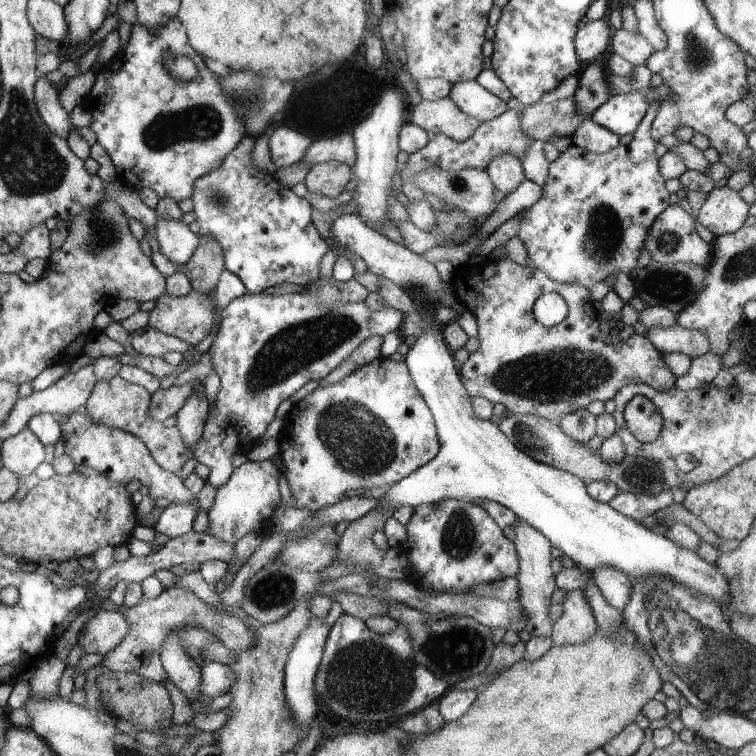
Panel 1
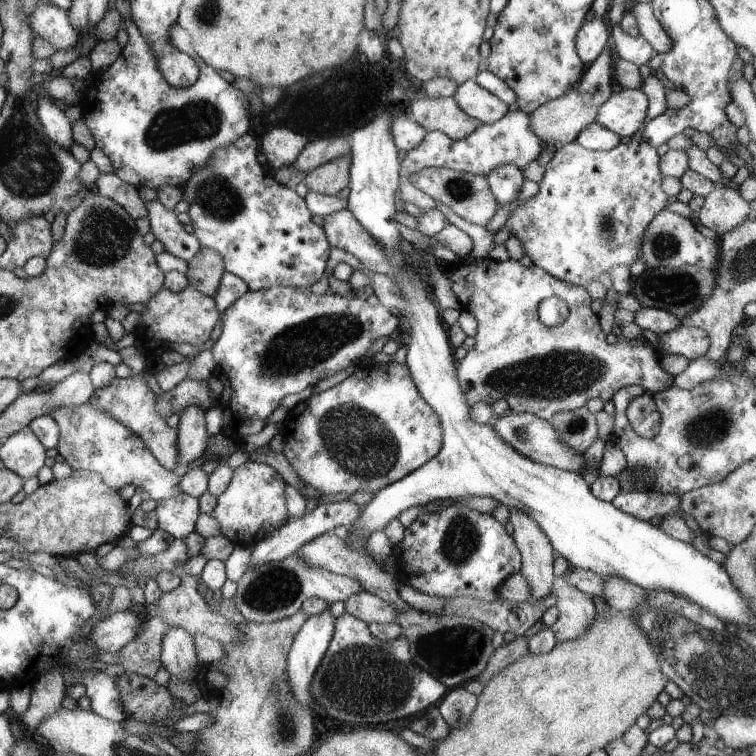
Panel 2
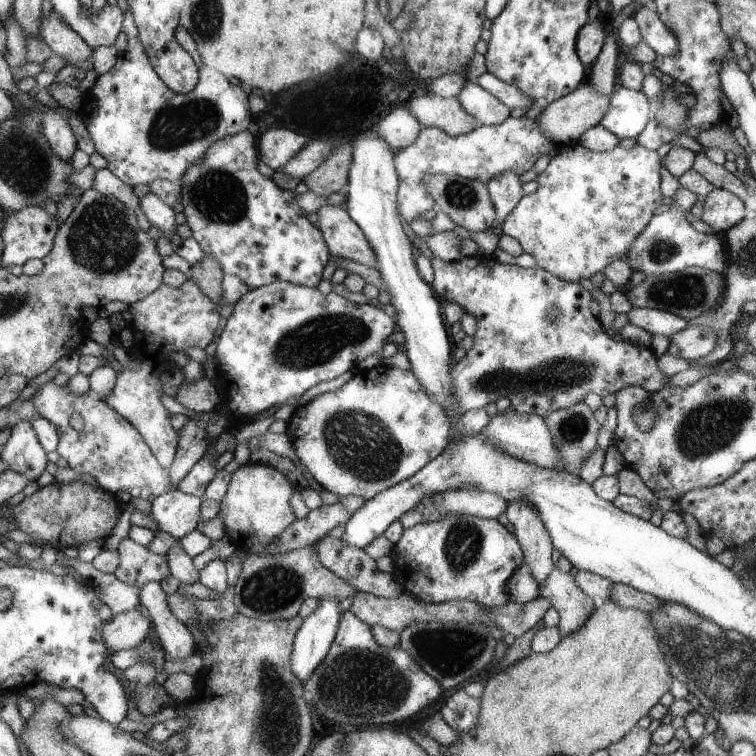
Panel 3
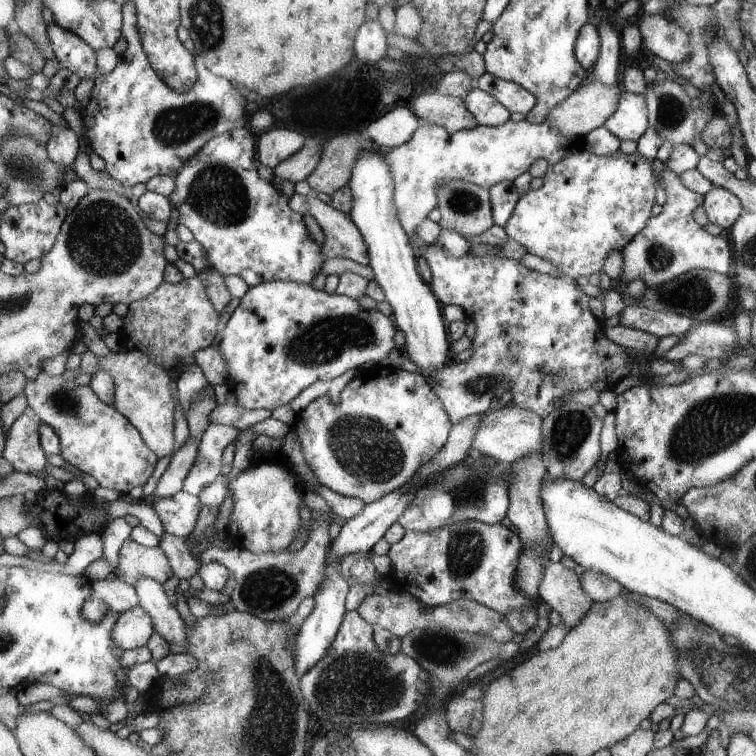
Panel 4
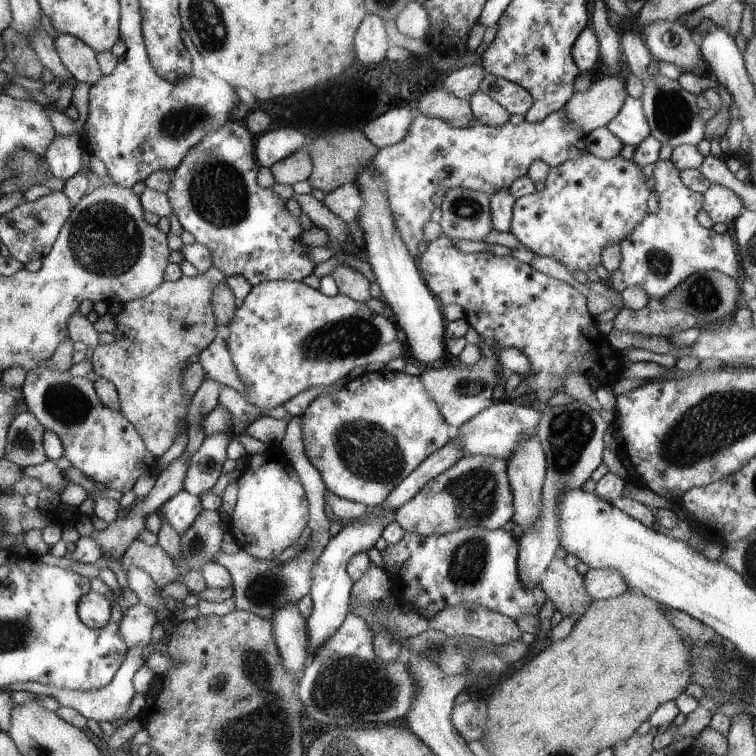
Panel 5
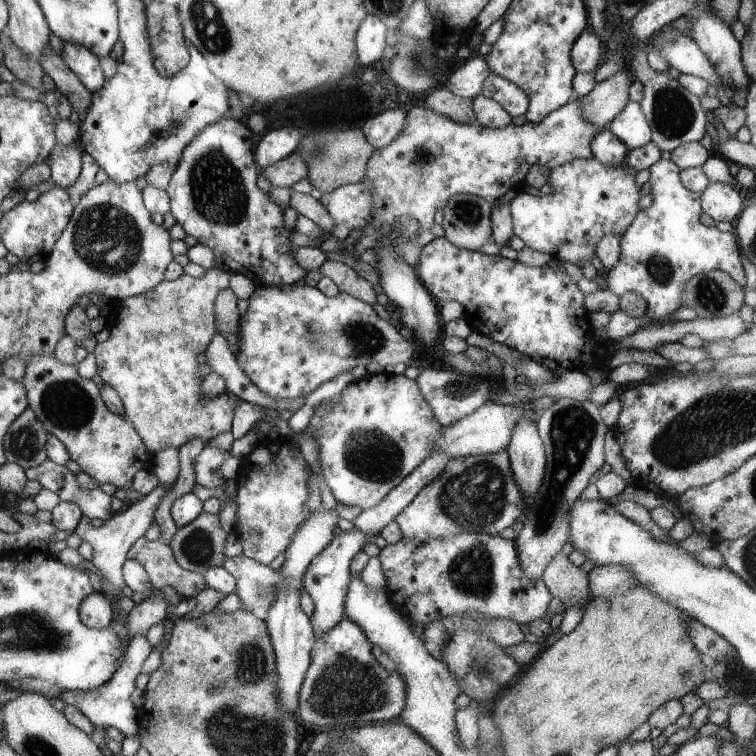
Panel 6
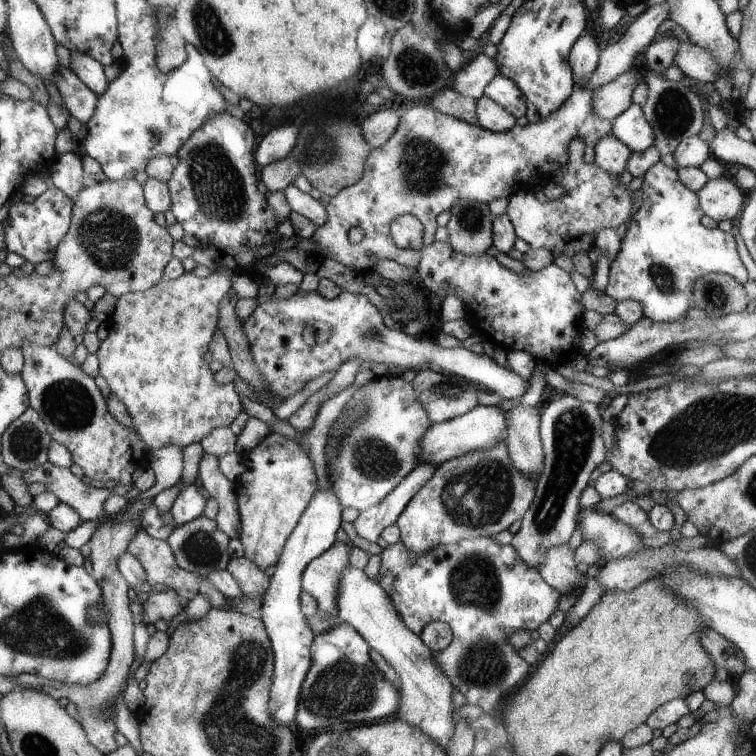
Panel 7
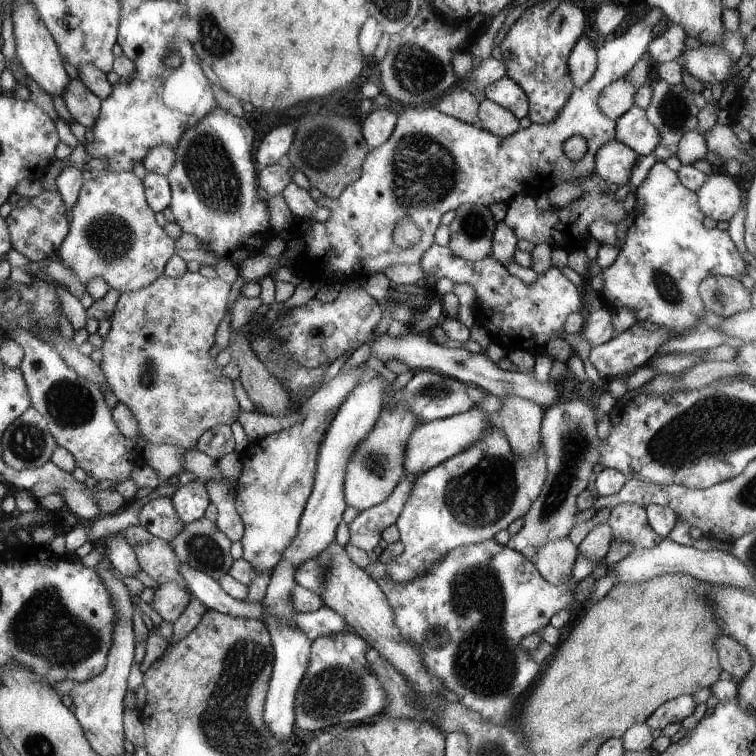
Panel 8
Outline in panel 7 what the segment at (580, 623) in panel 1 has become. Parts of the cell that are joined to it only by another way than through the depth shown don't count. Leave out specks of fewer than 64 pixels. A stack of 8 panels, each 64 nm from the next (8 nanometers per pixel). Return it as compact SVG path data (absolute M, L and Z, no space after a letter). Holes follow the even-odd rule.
M568 543L550 548L546 552L539 573L562 596L571 596L574 592L582 590L586 584L583 582L586 574L578 570L577 563L574 561L574 550L568 546Z

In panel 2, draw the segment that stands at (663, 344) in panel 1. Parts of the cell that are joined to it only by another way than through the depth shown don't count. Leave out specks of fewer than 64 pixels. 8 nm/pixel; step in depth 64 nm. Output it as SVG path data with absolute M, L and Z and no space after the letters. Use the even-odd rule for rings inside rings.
M680 325L676 330L658 334L658 346L663 354L678 354L688 360L705 356L710 348L710 338L701 328Z

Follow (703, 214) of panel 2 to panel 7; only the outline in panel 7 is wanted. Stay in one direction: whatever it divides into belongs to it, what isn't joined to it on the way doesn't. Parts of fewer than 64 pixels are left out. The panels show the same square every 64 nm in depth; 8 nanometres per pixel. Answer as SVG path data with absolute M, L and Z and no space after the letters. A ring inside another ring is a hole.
M729 176L709 180L697 194L704 214L718 223L721 220L732 220L734 222L738 212L742 210L742 204L744 204L744 194L729 179Z

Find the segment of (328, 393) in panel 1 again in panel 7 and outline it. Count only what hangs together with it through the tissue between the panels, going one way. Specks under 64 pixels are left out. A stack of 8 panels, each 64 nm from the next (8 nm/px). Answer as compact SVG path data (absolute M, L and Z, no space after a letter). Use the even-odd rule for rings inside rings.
M378 376L368 384L360 387L346 403L338 418L333 422L328 434L328 444L326 444L329 483L332 484L340 504L343 507L352 507L362 512L378 504L378 502L382 502L418 464L416 450L420 450L420 438L424 438L424 432L430 426L432 426L431 419L428 418L427 411L420 404L420 400L416 398L412 382L404 381L402 376ZM358 402L366 404L368 416L362 418L362 422L358 426L350 426L344 420L344 416L346 416L348 408L356 406Z

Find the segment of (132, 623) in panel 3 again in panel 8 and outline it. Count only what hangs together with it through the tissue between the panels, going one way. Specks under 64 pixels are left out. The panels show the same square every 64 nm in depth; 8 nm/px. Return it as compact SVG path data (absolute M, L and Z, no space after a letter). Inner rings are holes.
M165 582L154 592L153 601L149 604L163 620L174 623L186 610L194 596L176 582Z

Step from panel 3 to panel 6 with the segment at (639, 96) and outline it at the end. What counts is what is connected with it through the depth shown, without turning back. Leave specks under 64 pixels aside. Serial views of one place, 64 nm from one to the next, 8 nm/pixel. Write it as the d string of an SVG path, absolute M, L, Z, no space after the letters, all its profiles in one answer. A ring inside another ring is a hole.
M630 100L618 116L606 126L629 150L642 148L651 142L652 129L640 103Z

